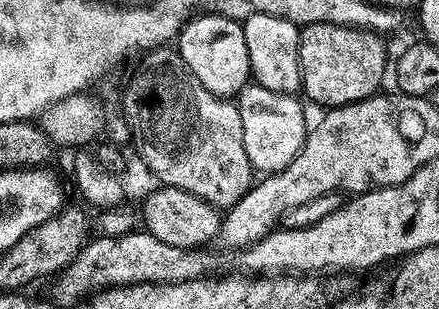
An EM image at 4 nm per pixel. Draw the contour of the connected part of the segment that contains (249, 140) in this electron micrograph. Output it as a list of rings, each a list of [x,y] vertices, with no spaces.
[[[247,83],[236,95],[240,123],[244,127],[244,151],[250,160],[251,170],[258,172],[259,169],[262,175],[278,173],[296,159],[308,132],[306,113],[298,99],[288,93],[268,91],[268,87],[257,83]]]

